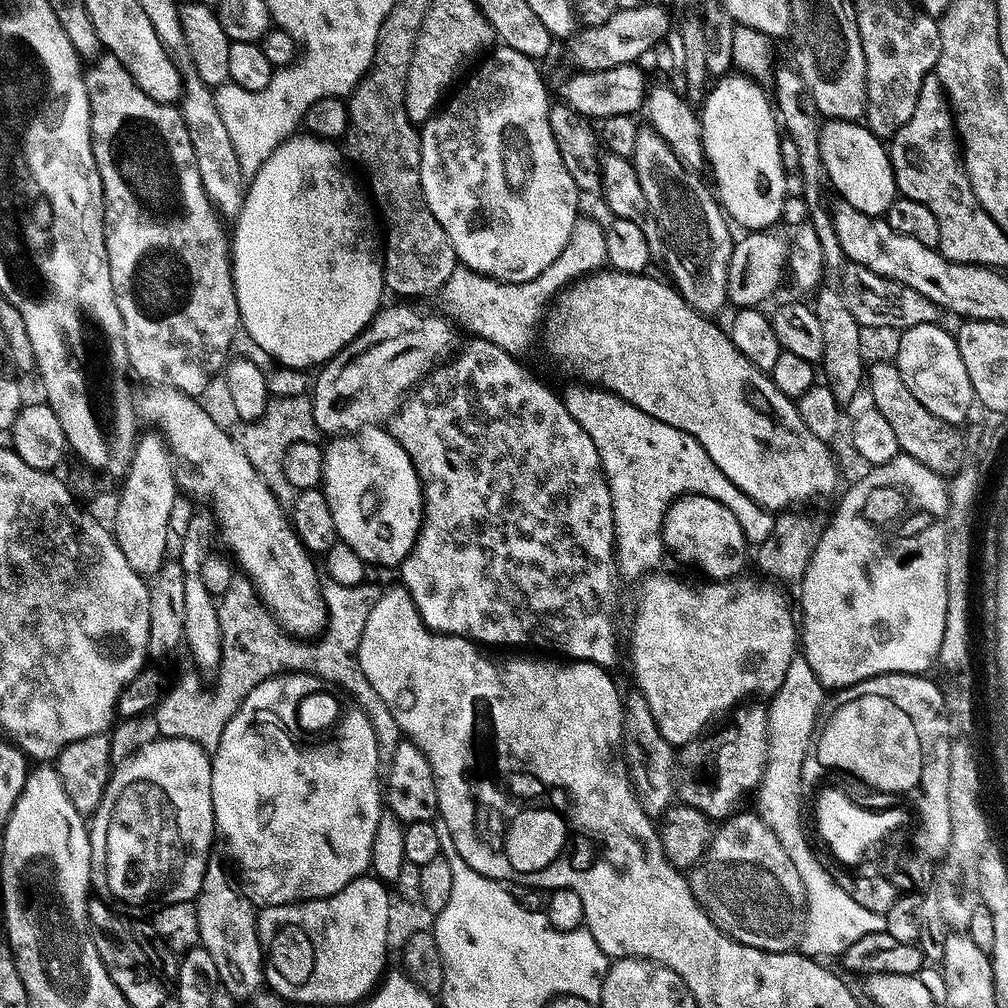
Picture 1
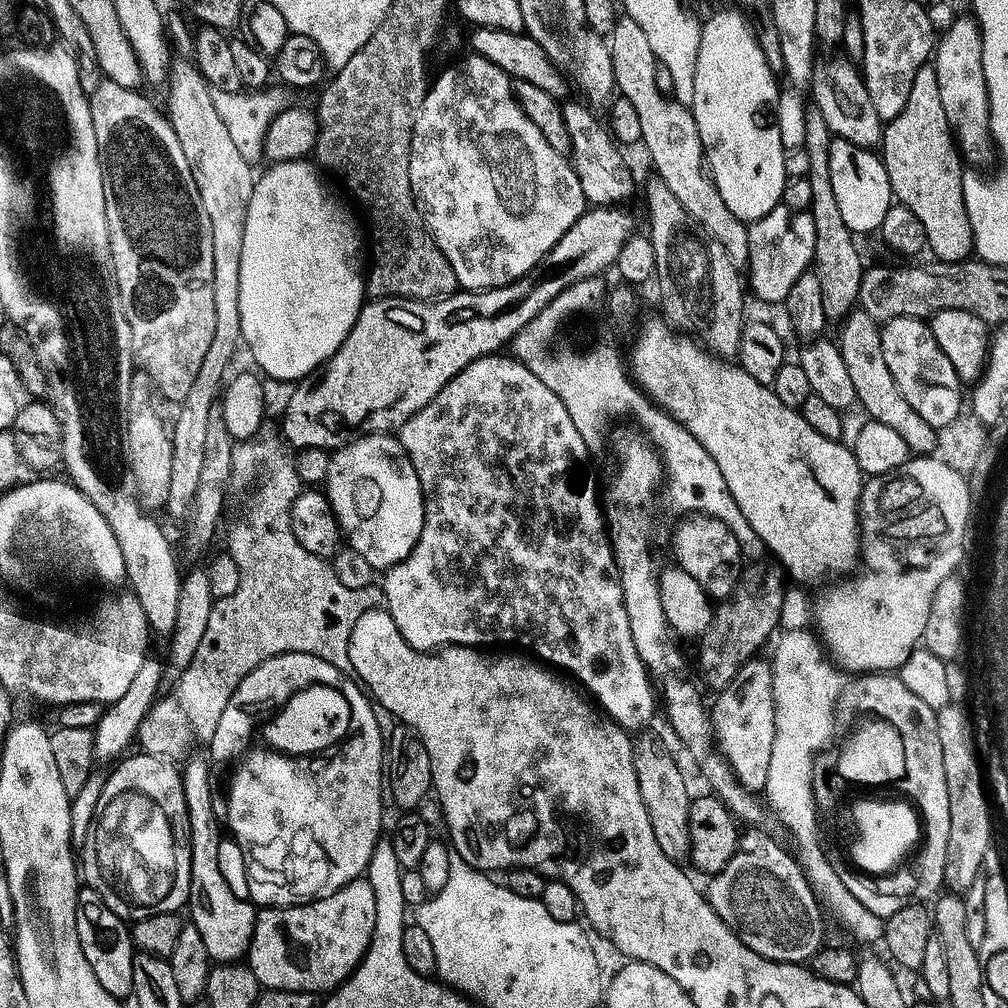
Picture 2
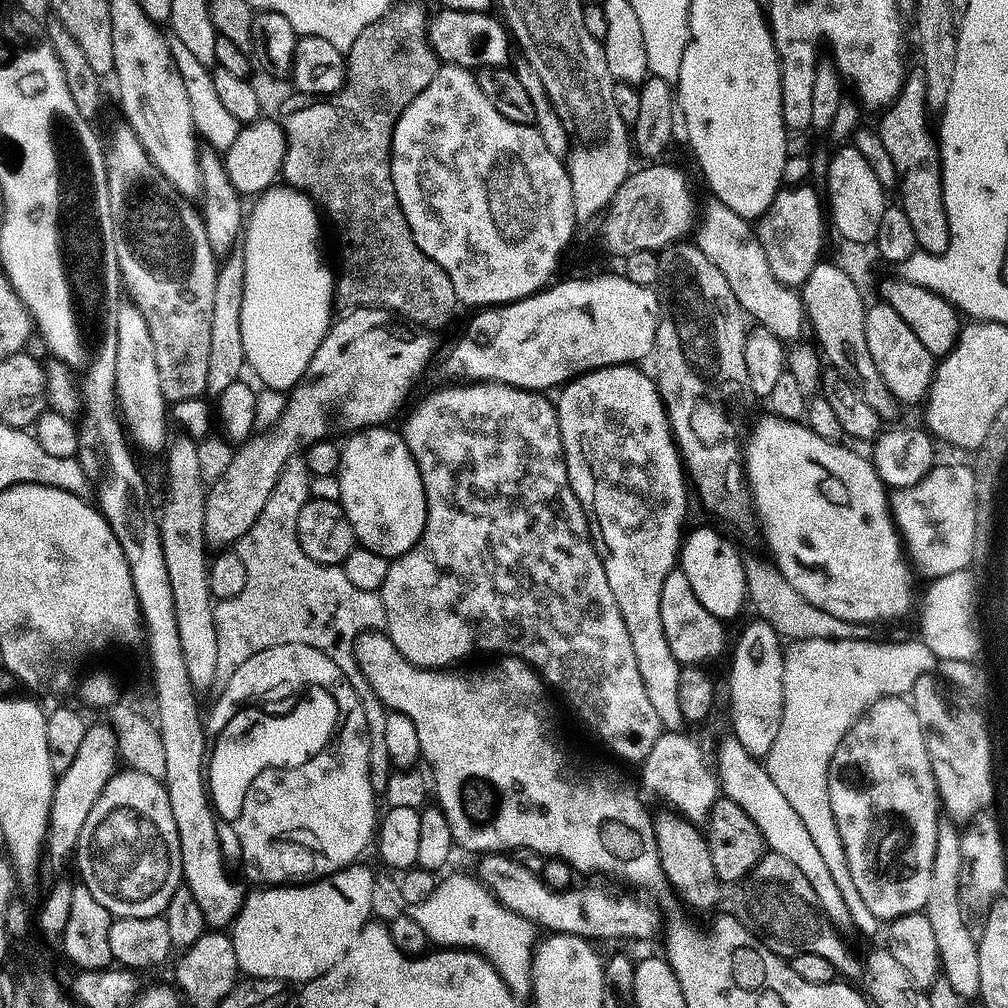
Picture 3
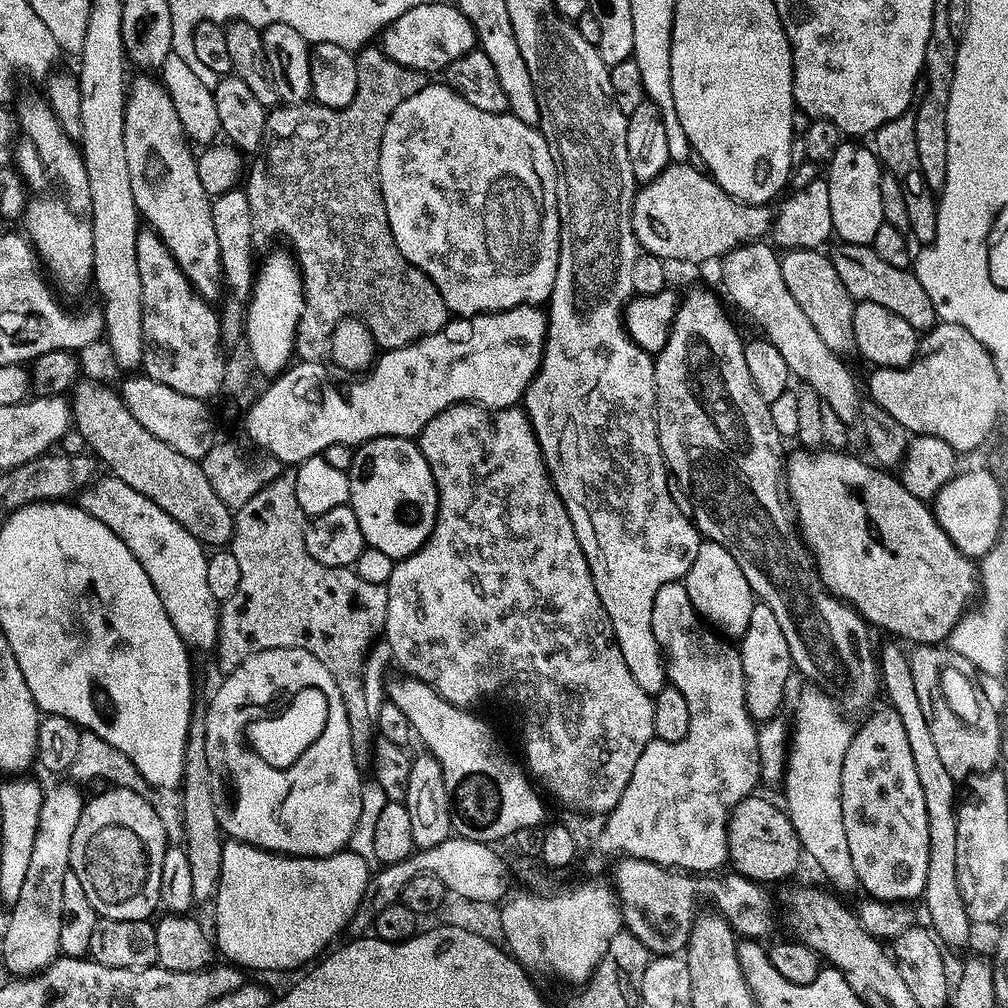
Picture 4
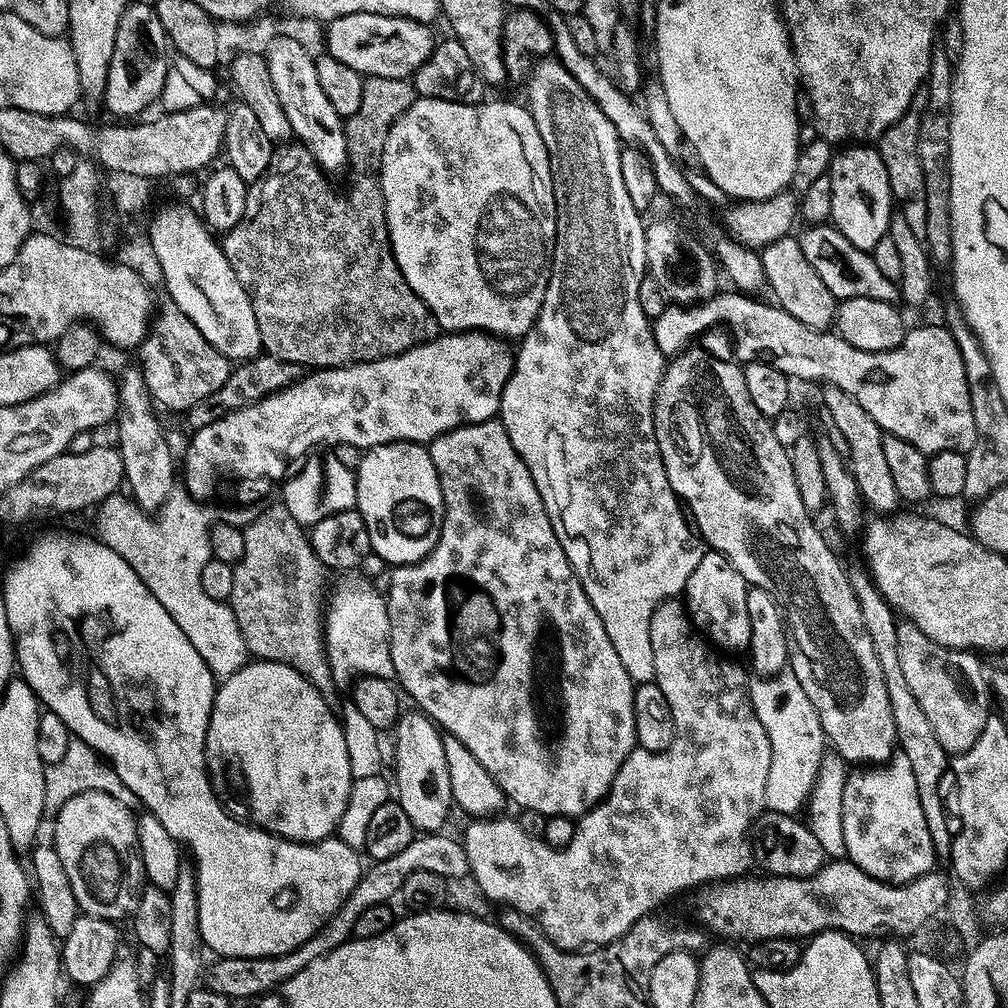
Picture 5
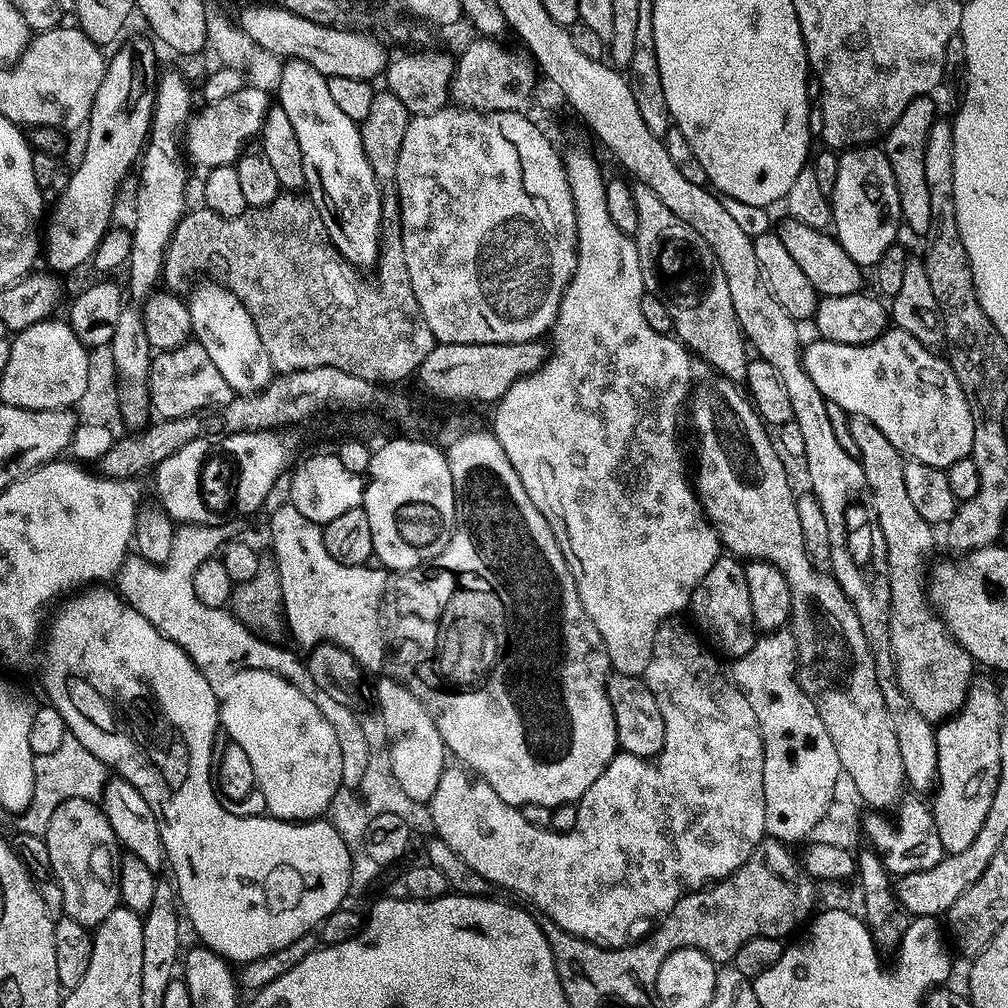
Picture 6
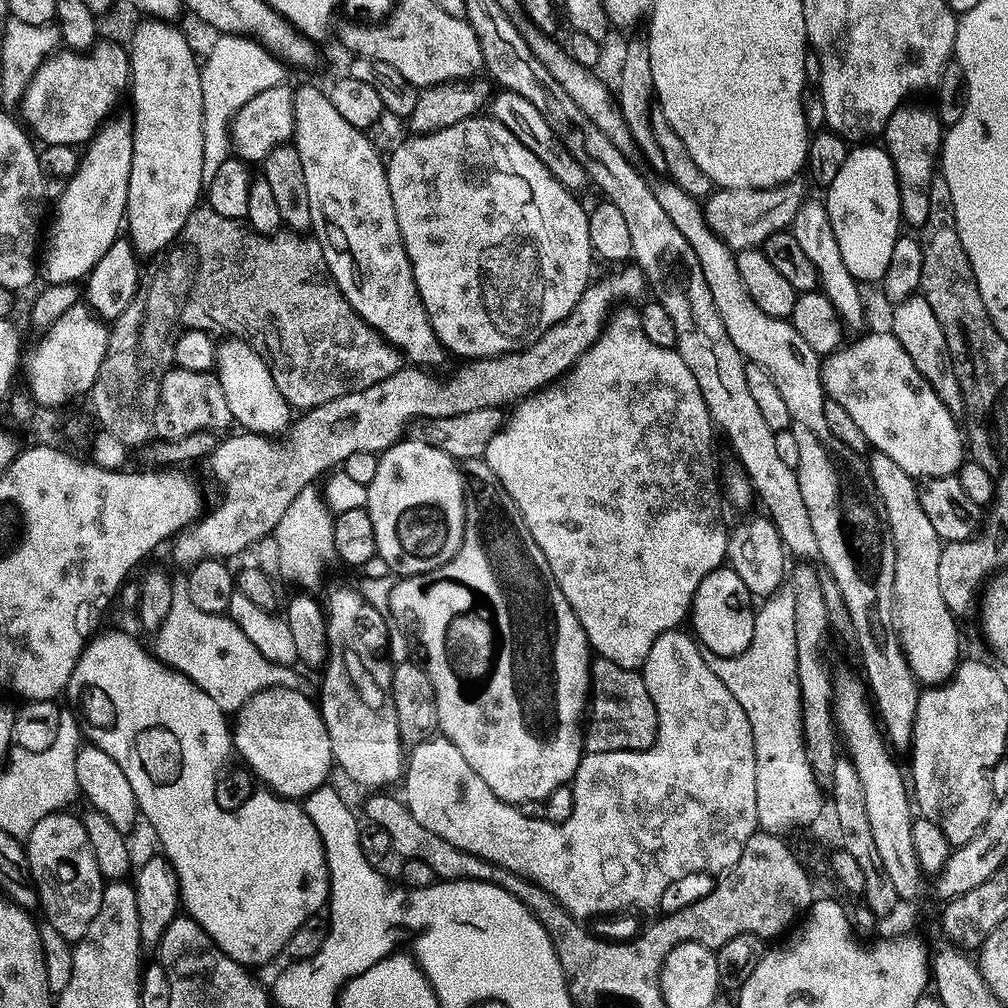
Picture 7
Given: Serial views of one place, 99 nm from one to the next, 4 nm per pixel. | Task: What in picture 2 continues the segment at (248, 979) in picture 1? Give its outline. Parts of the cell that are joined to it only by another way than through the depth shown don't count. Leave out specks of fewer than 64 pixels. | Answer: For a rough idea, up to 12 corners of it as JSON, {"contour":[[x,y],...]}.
{"contour":[[205,757],[182,770],[191,830],[191,923],[211,961],[250,951],[258,910],[220,876],[224,833]]}

